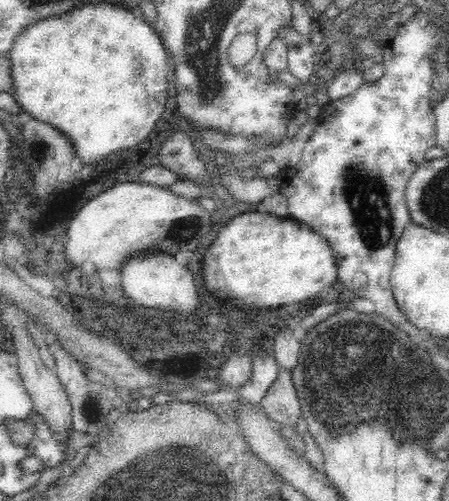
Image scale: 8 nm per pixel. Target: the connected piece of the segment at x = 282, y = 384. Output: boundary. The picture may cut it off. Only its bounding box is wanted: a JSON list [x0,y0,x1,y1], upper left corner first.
[259,368,302,429]

